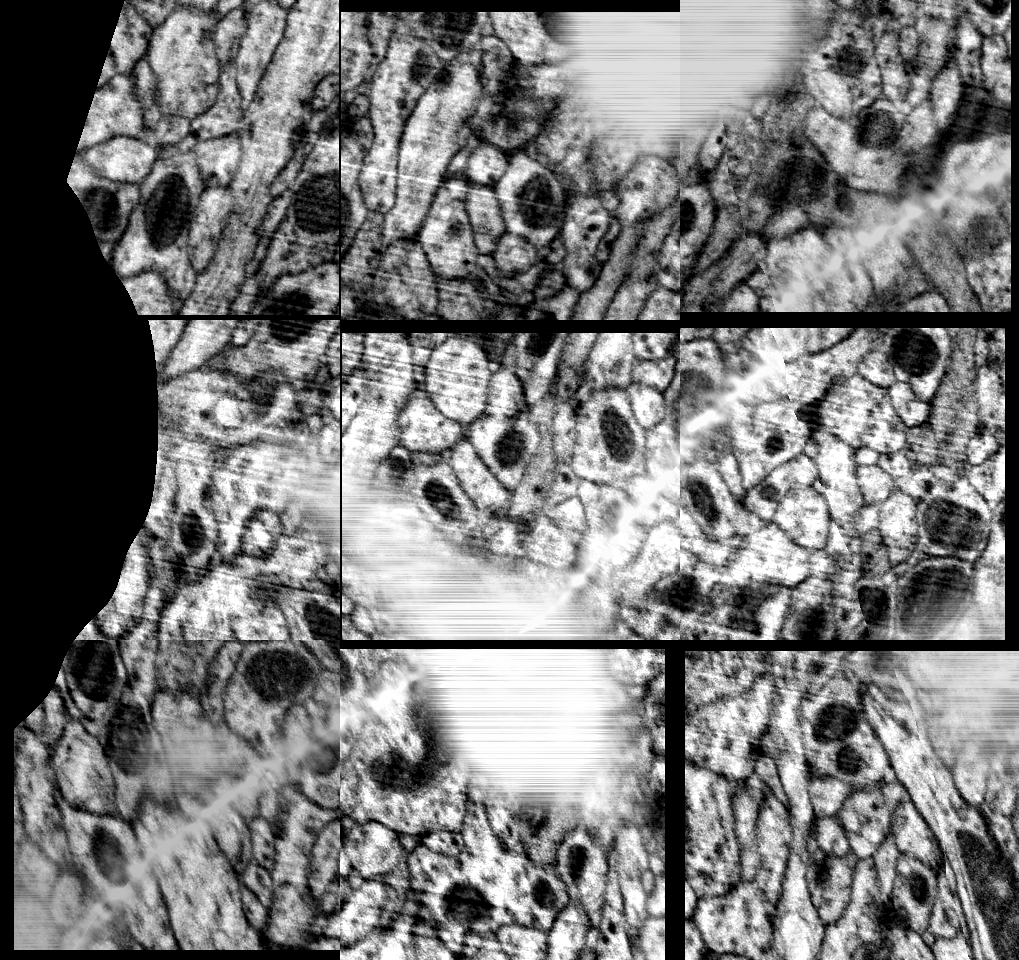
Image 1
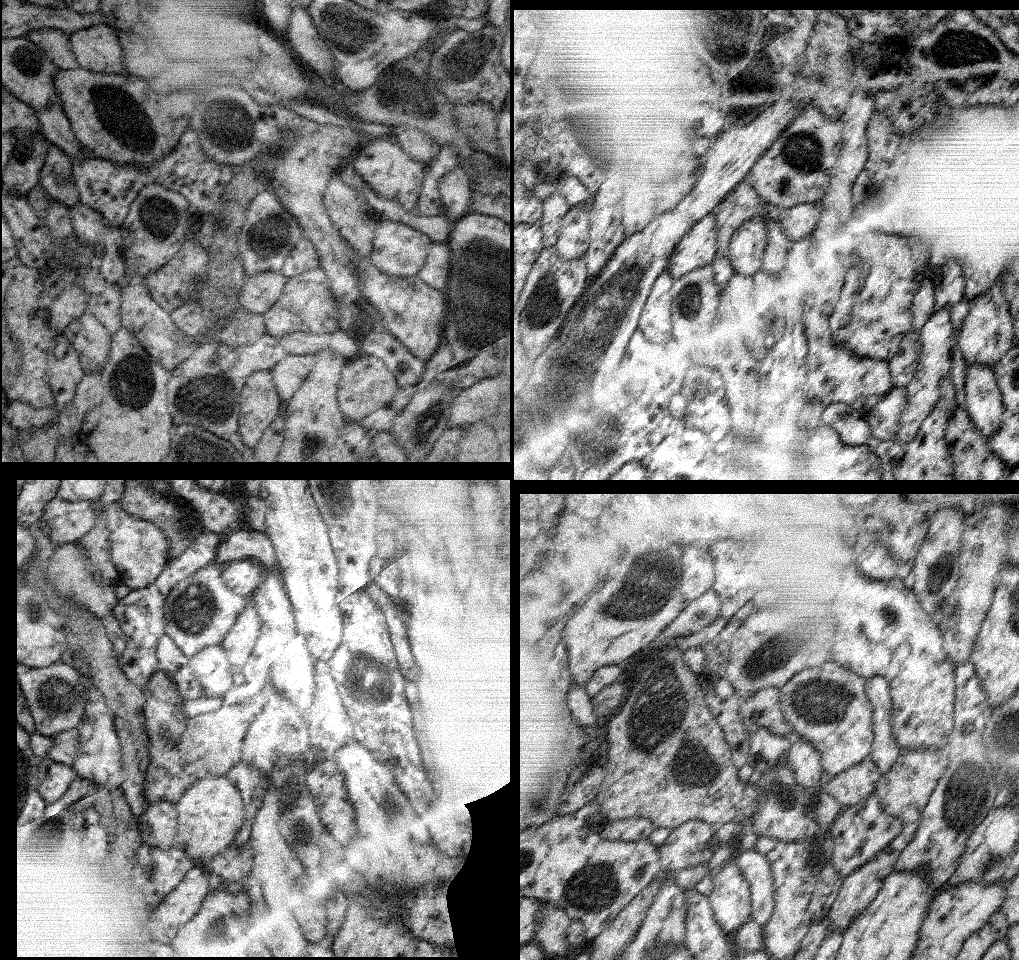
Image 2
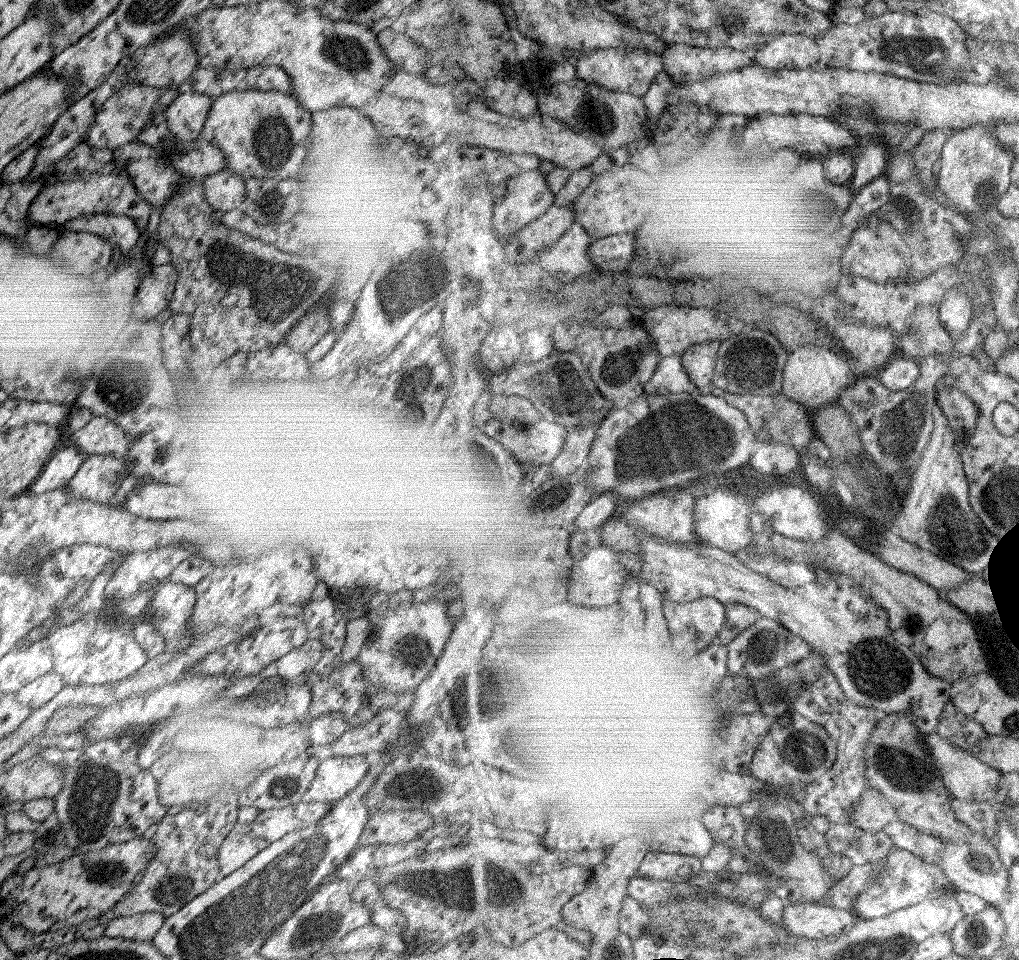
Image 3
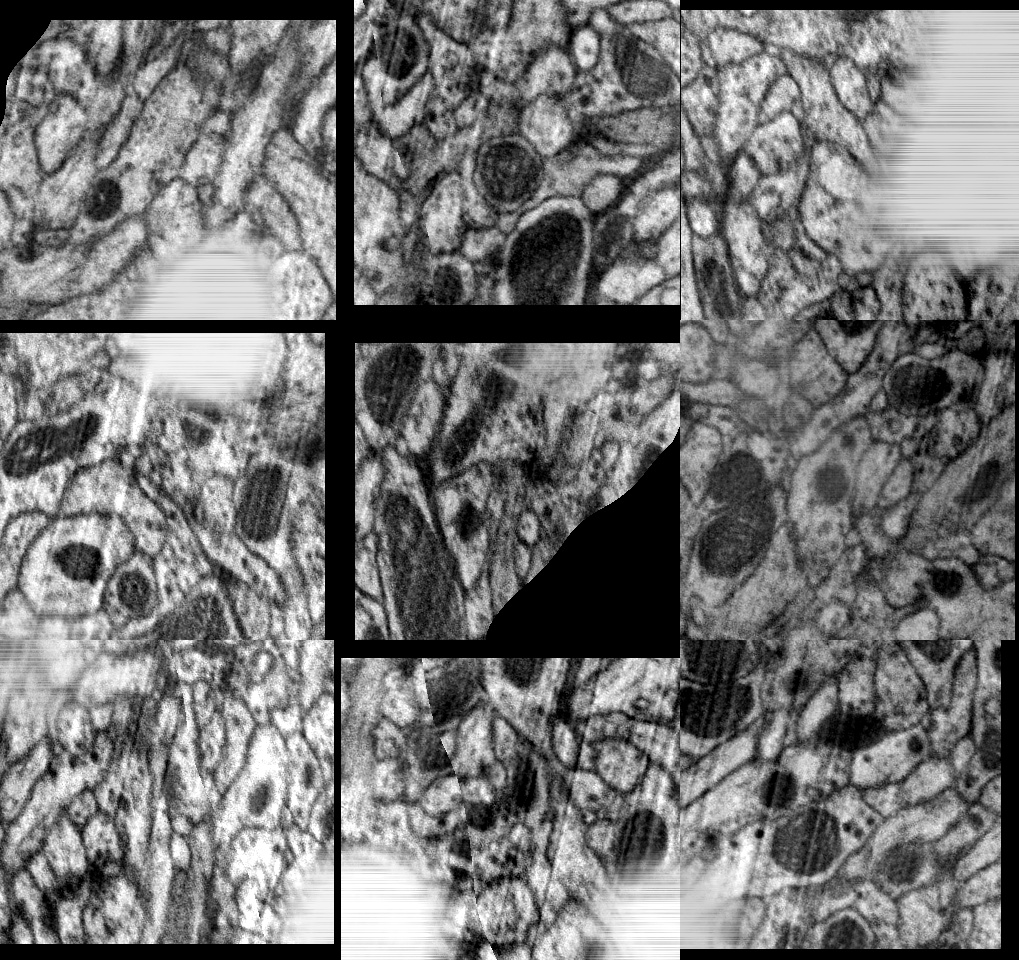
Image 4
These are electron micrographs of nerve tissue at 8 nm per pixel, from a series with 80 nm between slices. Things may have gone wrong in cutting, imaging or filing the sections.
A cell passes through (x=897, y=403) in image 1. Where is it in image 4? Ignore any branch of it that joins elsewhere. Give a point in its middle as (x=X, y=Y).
(x=758, y=377)

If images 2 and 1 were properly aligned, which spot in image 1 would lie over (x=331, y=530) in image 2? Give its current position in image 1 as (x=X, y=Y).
(x=414, y=105)

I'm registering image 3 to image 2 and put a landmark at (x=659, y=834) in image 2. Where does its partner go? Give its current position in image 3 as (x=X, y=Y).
(x=165, y=314)

